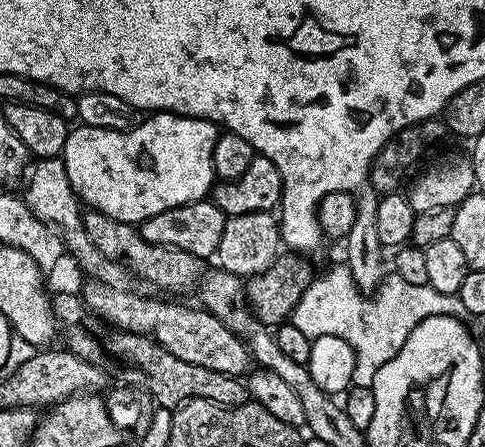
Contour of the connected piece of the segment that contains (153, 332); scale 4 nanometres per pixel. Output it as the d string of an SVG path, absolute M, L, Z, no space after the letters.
M88 280L82 291L83 302L98 318L103 318L109 326L117 330L126 330L129 334L138 334L150 338L162 348L186 360L189 364L202 365L214 372L229 376L244 376L249 373L250 351L245 339L239 338L216 314L199 305L183 306L180 302L163 302L160 298L147 298L144 294L135 294L127 290L127 285L111 286L105 282Z

